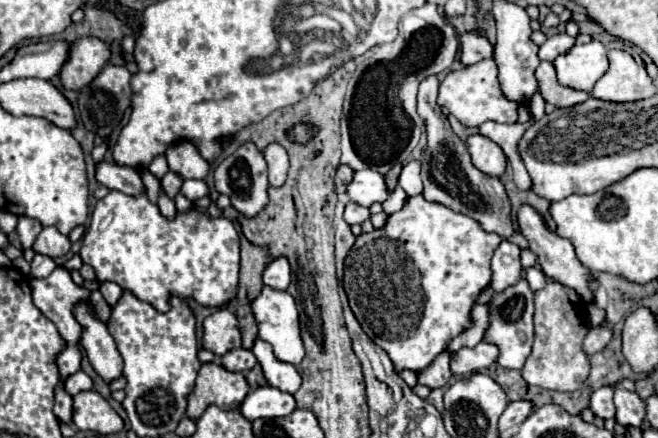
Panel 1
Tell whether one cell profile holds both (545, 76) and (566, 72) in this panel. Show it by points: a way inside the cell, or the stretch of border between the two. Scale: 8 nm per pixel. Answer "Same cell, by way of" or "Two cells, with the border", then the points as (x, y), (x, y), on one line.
Two cells, with the border (553, 63), (559, 84), (562, 84), (563, 86), (568, 86), (569, 88), (574, 88), (575, 90), (590, 92)

